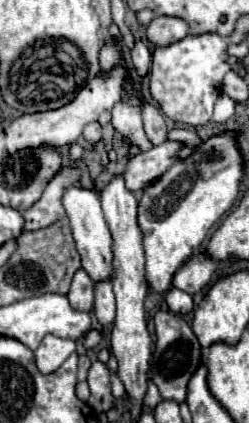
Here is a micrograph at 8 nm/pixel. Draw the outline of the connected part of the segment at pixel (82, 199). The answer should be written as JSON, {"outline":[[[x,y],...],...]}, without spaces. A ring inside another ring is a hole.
{"outline":[[[69,186],[63,192],[63,206],[67,212],[67,218],[71,222],[73,238],[77,244],[77,250],[81,254],[81,266],[89,272],[89,276],[97,280],[105,280],[105,276],[113,276],[113,250],[111,250],[111,236],[109,226],[105,224],[99,196],[83,186]]]}

